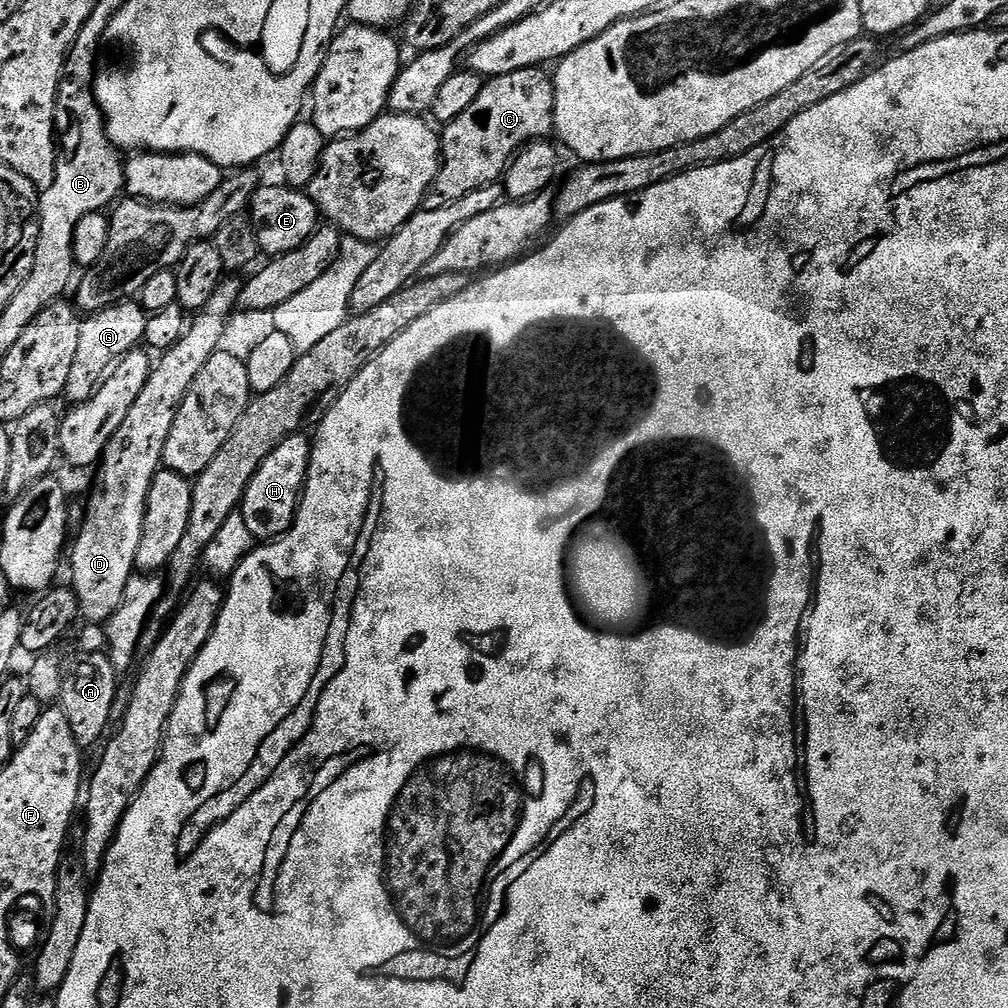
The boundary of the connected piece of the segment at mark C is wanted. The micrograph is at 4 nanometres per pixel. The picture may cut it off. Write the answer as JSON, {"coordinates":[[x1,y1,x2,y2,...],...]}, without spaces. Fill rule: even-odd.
{"coordinates":[[537,66,491,77,482,86,482,94,478,94,478,99,463,114,458,114,458,118,454,118,454,122,443,125,440,136,442,161,440,173,436,175,435,194,425,196,424,208,445,208,447,204,458,198,466,198,466,194,470,194,474,190,497,183,507,172,513,156,521,148,529,142,540,142,553,135,556,127,554,122,554,85,552,85,552,76,544,72,547,71,543,67]]}

